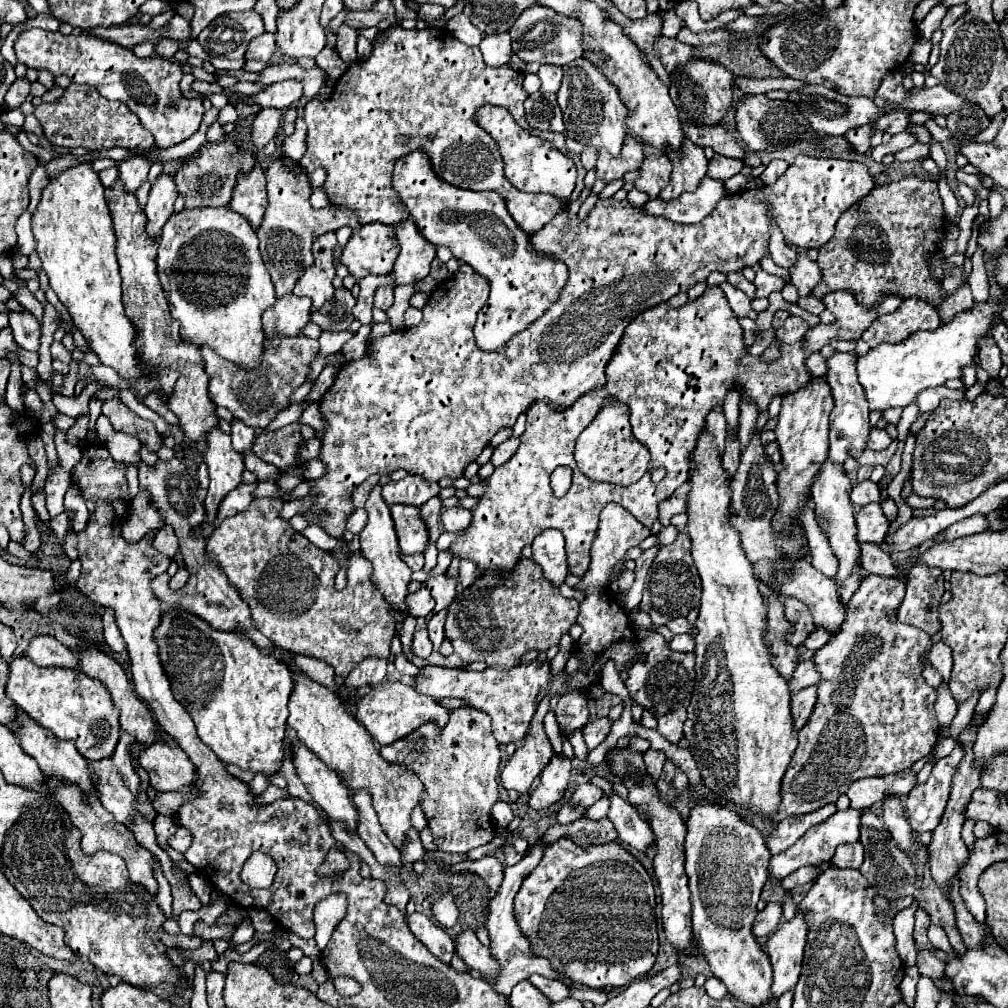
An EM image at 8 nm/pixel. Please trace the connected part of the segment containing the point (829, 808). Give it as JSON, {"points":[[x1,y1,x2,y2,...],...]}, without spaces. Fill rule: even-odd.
{"points":[[827,804,811,814,801,814,801,816,789,816,785,820,781,820,773,832,771,832,771,838,767,842,771,854,779,854,783,850,787,850,789,846,793,846,811,826,827,820,831,814,835,814,837,808,835,804]]}

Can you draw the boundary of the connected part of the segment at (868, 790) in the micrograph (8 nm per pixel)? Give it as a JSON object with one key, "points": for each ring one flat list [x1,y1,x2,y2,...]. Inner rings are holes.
{"points":[[911,770,897,772,895,776,883,776,883,778,861,778,847,790,847,796,851,800,851,808,871,808,875,802,881,802,887,796,897,794,909,794,915,786,915,774]]}

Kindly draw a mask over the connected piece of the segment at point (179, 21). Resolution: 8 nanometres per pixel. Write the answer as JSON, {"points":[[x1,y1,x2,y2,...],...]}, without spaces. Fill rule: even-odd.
{"points":[[173,16,165,30,157,30,157,36,159,38,169,36,169,38,175,38,175,40,189,40,191,38,191,24,183,16]]}

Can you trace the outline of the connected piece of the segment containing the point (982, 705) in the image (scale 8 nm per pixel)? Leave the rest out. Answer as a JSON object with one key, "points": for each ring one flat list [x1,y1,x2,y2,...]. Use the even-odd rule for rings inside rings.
{"points":[[992,686,982,692,975,707,973,720,981,720,981,718,992,708,995,703,997,688,998,686]]}

